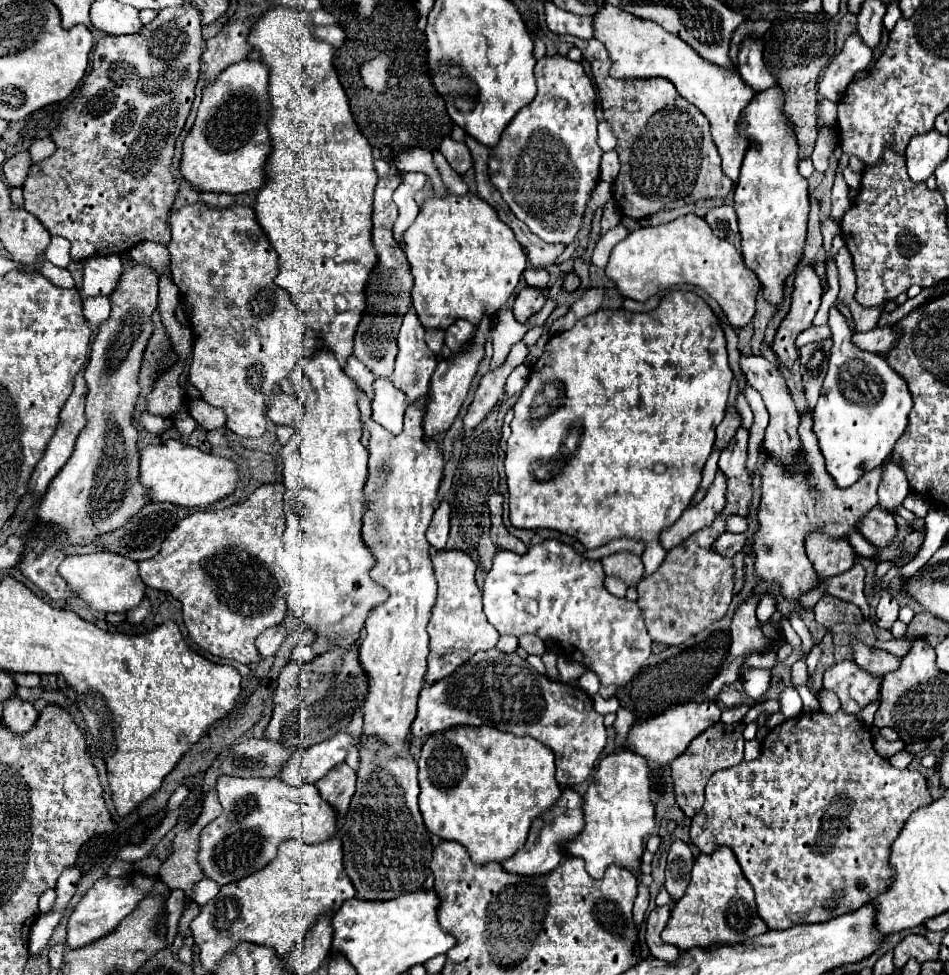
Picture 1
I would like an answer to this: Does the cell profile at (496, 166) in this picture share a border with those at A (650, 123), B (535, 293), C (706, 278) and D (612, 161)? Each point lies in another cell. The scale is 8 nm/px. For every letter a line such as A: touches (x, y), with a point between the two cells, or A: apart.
A: touches (595, 89)
B: apart
C: apart
D: touches (599, 166)

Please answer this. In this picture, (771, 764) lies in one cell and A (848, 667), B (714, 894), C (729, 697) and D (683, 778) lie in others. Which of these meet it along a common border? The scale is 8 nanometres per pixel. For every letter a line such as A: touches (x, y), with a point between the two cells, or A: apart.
A: touches (847, 712)
B: touches (745, 879)
C: apart
D: touches (708, 781)

